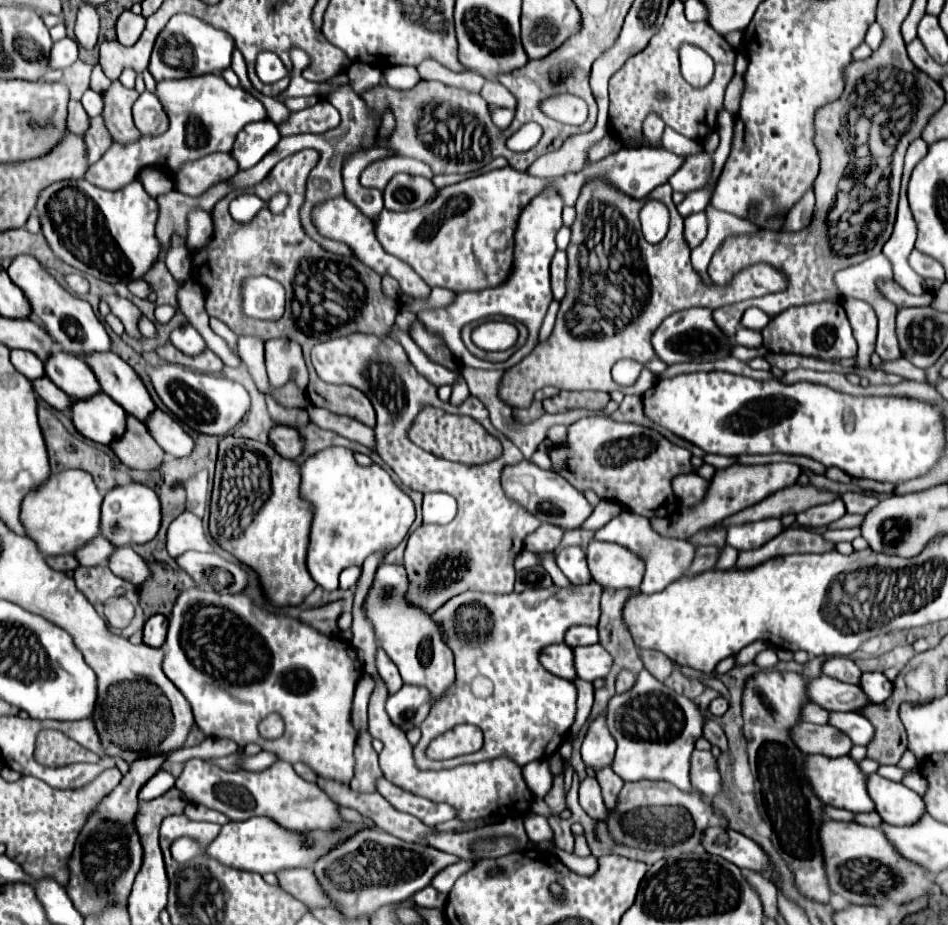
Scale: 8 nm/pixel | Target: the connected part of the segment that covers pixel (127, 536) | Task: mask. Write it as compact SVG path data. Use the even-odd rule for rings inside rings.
M125 484L125 486L115 486L111 488L101 504L101 524L99 524L99 534L105 536L107 540L111 540L111 544L115 546L123 546L123 544L145 544L149 542L161 524L161 504L157 494L145 486L145 484Z

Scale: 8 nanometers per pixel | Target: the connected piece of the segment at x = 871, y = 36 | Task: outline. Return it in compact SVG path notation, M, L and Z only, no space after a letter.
M873 22L873 24L869 26L869 30L867 30L865 42L869 44L871 50L877 50L879 44L881 44L881 40L883 40L883 30L881 30L881 26L879 26L877 22Z

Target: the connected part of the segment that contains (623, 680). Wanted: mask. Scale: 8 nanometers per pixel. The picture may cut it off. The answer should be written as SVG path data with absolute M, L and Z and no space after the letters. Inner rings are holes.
M623 670L623 672L619 672L619 674L617 674L617 680L615 680L617 694L621 694L621 692L627 692L627 690L629 690L633 684L635 684L635 674L633 674L633 672L627 672L627 670Z

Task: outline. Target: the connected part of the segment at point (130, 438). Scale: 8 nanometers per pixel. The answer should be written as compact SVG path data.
M127 414L127 432L109 446L125 466L137 470L153 470L165 458L165 452L151 438L145 424L141 420L135 420L135 416L131 414Z

